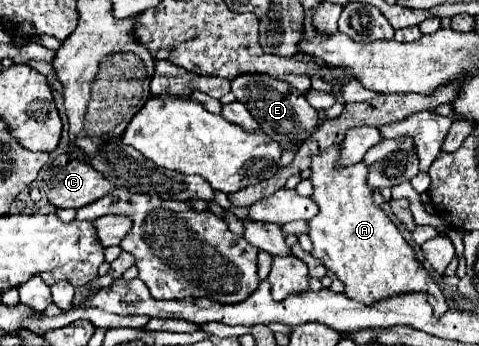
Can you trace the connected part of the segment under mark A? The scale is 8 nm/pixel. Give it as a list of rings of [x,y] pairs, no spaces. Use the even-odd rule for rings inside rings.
[[[339,145],[329,147],[321,155],[315,155],[311,163],[311,183],[313,183],[313,201],[319,205],[319,213],[309,221],[309,237],[313,241],[313,257],[319,257],[321,263],[337,275],[337,279],[345,285],[345,295],[349,299],[375,305],[377,301],[401,295],[401,293],[423,293],[429,299],[429,305],[433,307],[433,315],[441,317],[449,307],[447,301],[437,287],[437,283],[423,271],[421,263],[415,259],[415,251],[409,247],[409,243],[403,239],[399,229],[391,223],[391,219],[383,213],[379,205],[373,203],[371,193],[373,189],[367,187],[367,167],[363,163],[351,165],[351,167],[335,167],[335,161],[339,157]]]

